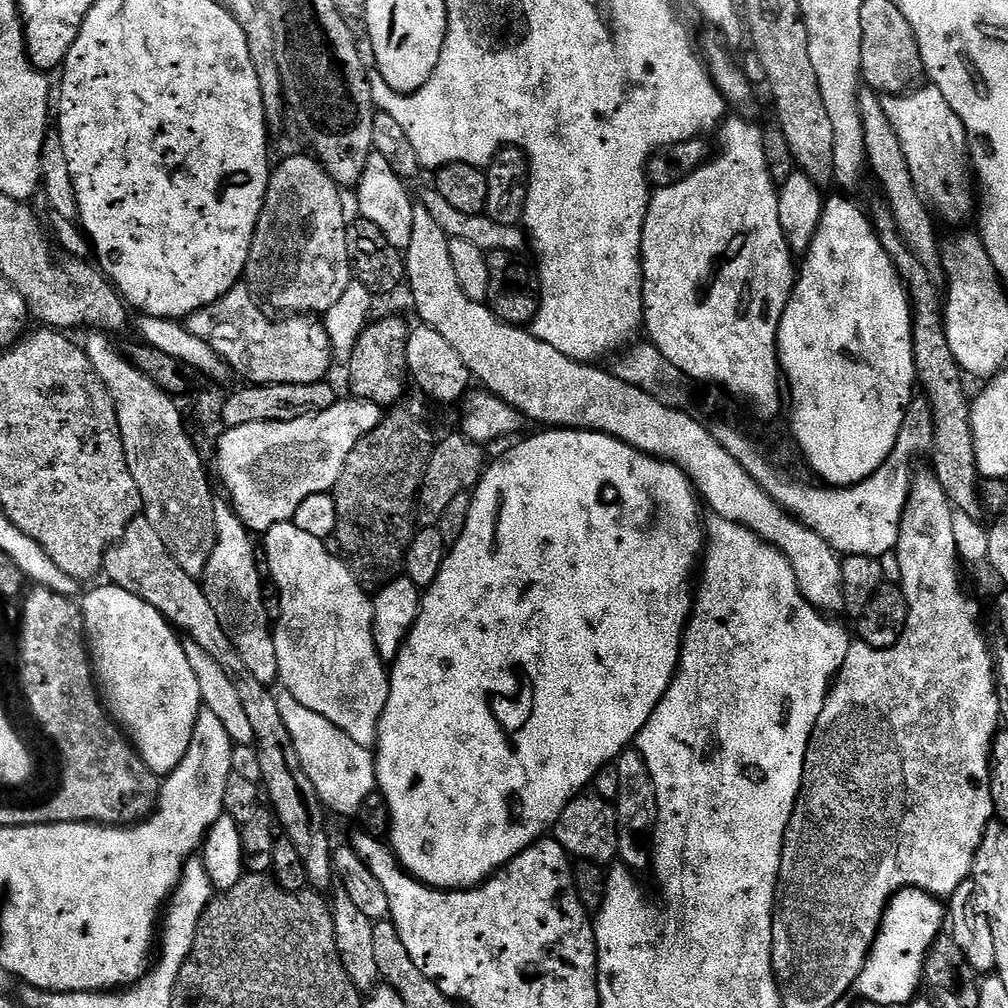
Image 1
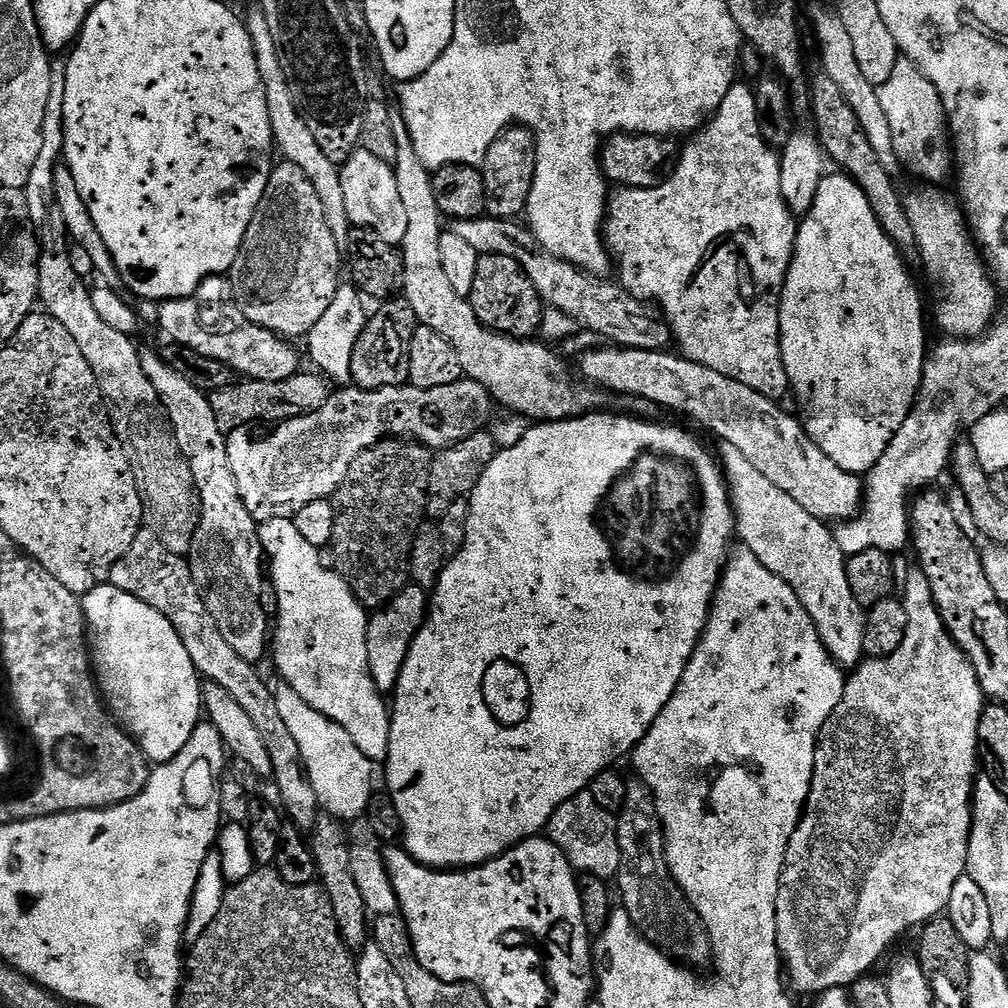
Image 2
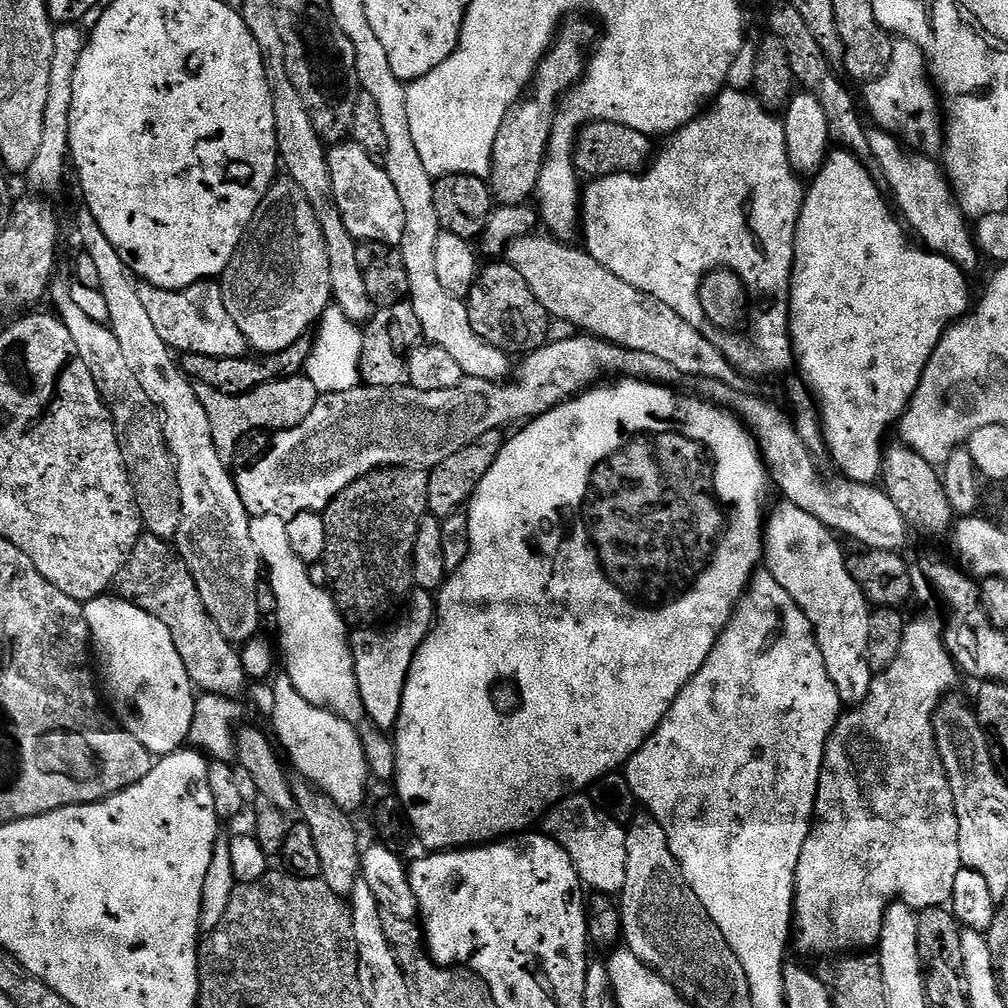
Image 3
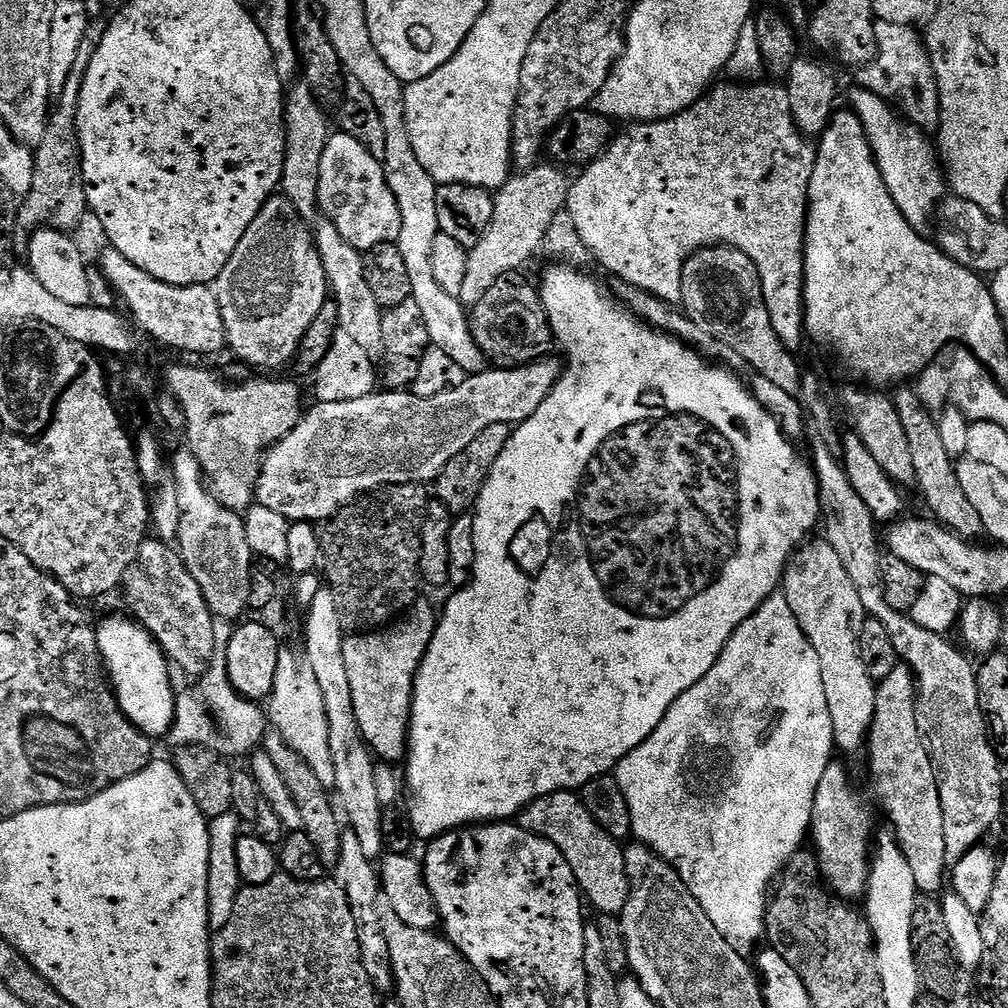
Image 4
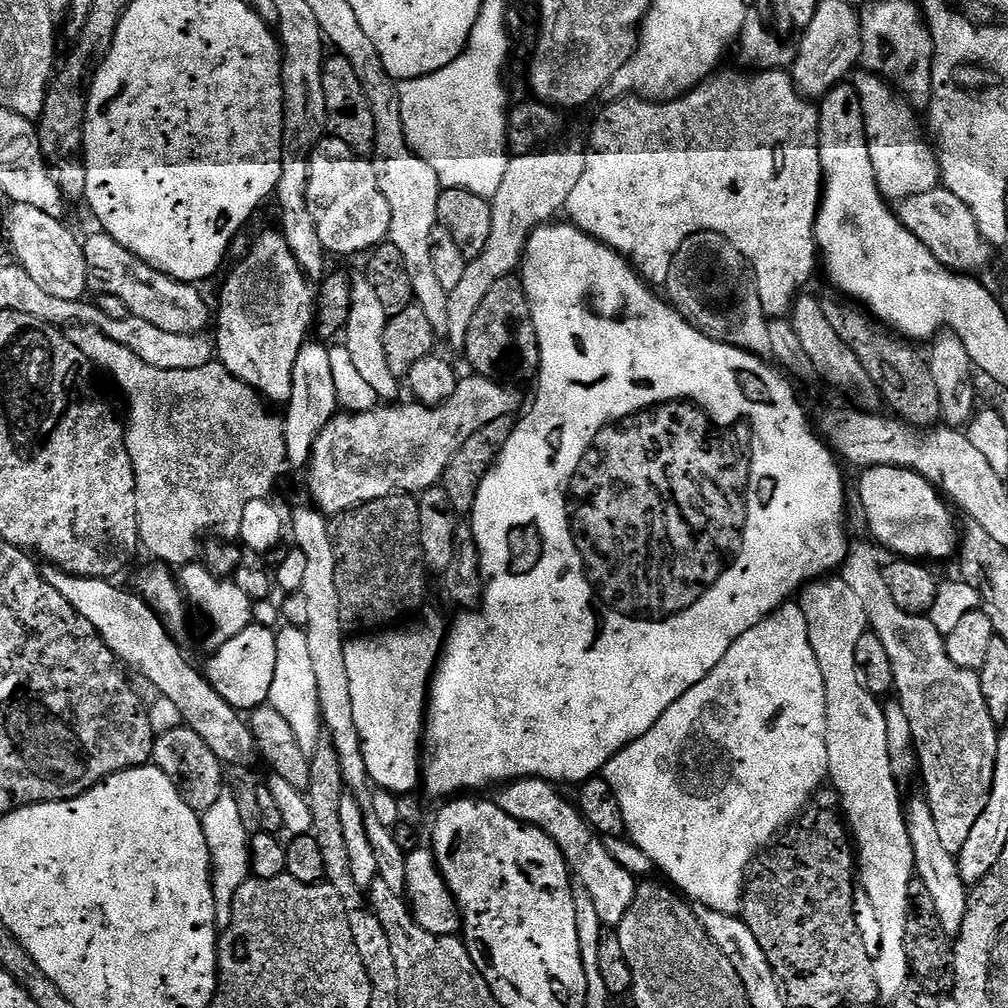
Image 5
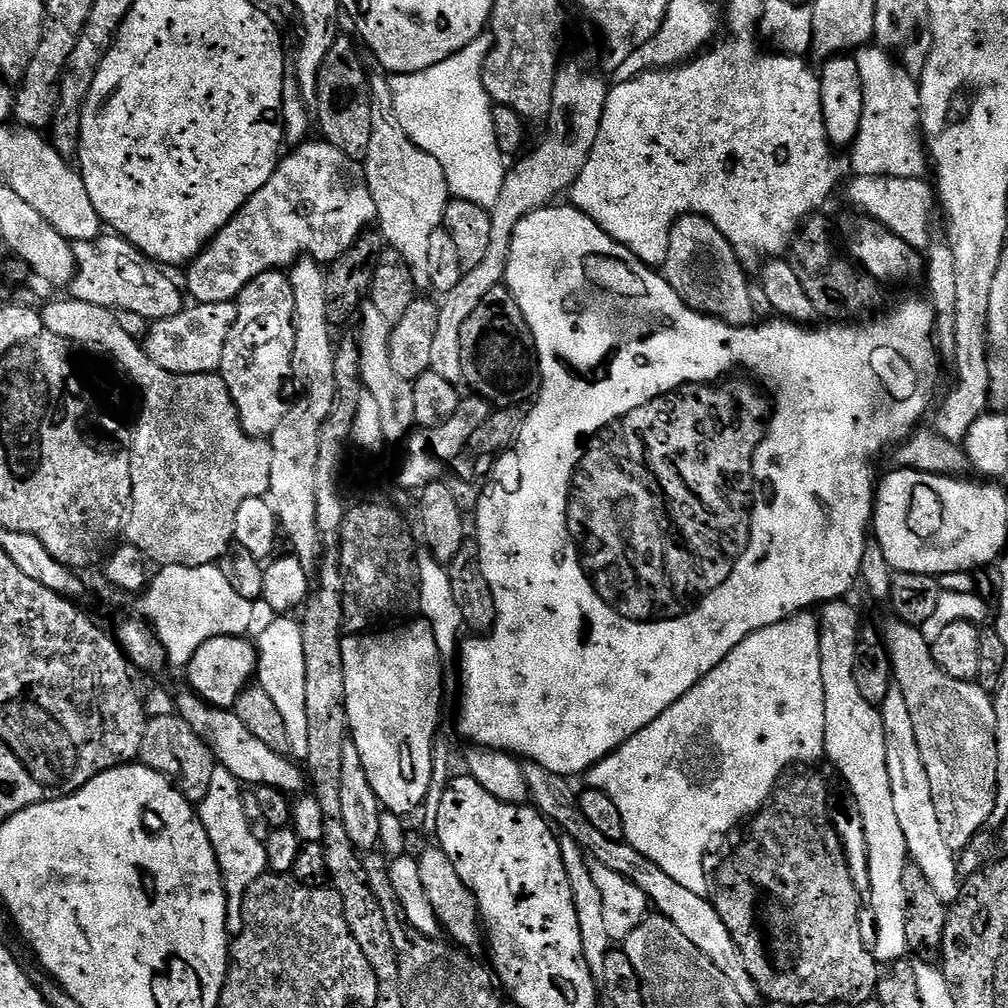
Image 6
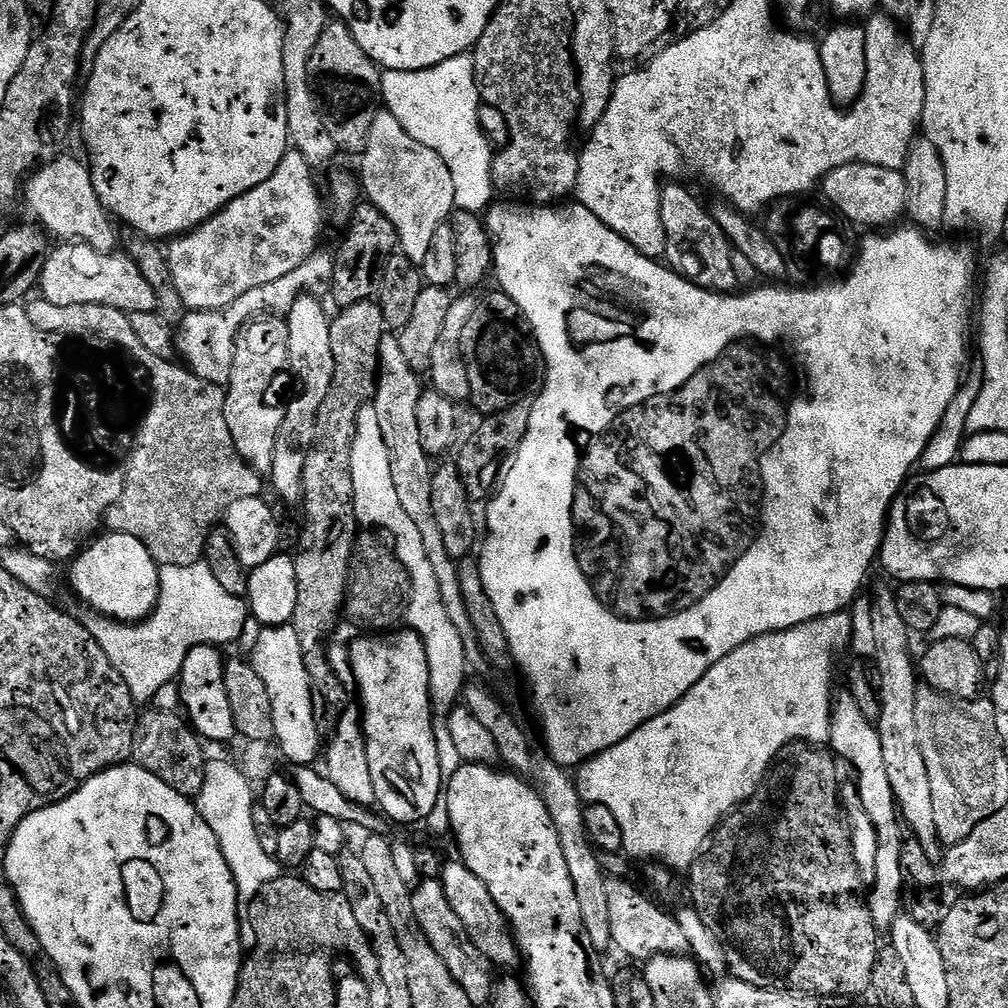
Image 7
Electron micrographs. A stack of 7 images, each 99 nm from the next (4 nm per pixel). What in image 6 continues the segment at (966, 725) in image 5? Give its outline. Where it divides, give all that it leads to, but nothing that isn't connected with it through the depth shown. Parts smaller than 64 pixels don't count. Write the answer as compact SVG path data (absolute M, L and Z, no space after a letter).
M893 619L893 624L884 628L882 643L892 657L894 684L905 694L907 709L914 722L915 737L930 778L934 807L938 812L939 825L942 826L943 840L950 850L960 854L970 843L981 835L984 823L989 823L996 805L996 787L998 786L998 742L994 738L996 715L992 705L992 696L987 687L971 680L950 678L932 656L932 646L923 631L917 625L906 624L903 620Z

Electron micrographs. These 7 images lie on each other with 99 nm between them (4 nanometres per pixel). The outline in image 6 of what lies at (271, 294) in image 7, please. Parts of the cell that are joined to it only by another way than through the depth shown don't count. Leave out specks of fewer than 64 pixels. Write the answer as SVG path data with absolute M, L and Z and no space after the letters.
M232 302L185 306L178 314L155 321L149 327L147 336L143 337L142 340L144 350L157 366L162 366L162 370L170 370L170 374L219 373L222 350L226 346L226 338L230 334L235 317L236 305Z

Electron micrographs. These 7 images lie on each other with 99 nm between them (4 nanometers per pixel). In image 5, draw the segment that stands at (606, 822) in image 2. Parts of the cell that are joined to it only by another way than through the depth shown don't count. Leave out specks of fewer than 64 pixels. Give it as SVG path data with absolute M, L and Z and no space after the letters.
M528 776L525 780L513 780L501 787L494 803L510 818L518 818L518 822L534 826L551 838L568 863L569 873L575 881L594 898L594 906L598 909L598 918L602 918L605 926L618 926L622 918L630 910L636 897L637 877L632 876L610 854L607 843L601 835L588 823L579 807L570 799L559 796L555 783L540 780L537 776Z

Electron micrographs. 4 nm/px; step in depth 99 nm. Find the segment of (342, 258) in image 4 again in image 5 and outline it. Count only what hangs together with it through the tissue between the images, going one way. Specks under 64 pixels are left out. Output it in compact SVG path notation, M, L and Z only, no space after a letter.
M353 275L351 277L352 289L350 290L350 316L349 321L342 333L342 345L350 352L352 363L358 369L360 377L363 377L371 389L377 395L380 402L396 402L401 399L400 388L402 392L401 381L394 374L390 374L390 366L386 363L386 346L384 345L384 335L386 334L386 326L388 325L389 316L386 314L386 306L382 306L382 301L378 298L378 293L374 290L374 286L370 286L367 275Z

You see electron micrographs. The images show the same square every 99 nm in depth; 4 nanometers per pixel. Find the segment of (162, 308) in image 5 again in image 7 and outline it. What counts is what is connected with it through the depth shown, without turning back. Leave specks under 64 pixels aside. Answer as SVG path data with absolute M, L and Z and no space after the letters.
M64 242L59 246L61 248L53 247L49 251L40 275L38 292L46 302L54 302L54 306L82 306L83 304L114 306L126 313L157 311L154 286L150 286L150 282L142 278L142 270L138 270L138 266L123 251L99 252L94 250L94 246L83 242Z

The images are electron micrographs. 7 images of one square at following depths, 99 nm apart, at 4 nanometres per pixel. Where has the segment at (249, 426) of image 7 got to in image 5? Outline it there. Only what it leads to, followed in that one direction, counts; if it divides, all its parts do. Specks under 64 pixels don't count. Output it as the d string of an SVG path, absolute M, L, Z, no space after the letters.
M275 231L262 233L225 278L220 288L220 317L214 320L214 352L219 363L224 364L234 378L256 389L265 401L284 406L292 393L294 362L298 362L298 354L313 327L314 288L298 266L298 258L290 254L283 231Z

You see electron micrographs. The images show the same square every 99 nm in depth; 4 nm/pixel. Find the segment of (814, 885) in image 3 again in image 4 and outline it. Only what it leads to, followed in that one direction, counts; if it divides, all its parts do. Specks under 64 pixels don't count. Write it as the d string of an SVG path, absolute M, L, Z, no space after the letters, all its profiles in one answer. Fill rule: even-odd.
M898 666L884 680L879 681L876 689L876 709L874 722L866 737L866 753L868 752L868 768L872 771L872 784L878 795L884 799L884 812L893 824L897 844L904 852L910 870L914 870L914 882L917 889L924 894L936 894L946 884L946 869L950 858L946 854L946 830L942 814L942 798L940 784L936 781L936 770L932 767L932 758L927 747L920 739L918 722L916 721L916 681L911 668ZM839 763L828 765L826 774L822 774L822 782L818 782L816 801L812 811L812 827L810 840L816 843L814 855L820 861L820 875L825 884L836 893L837 896L849 901L863 897L868 890L868 874L870 871L870 841L873 839L872 816L866 809L860 808L856 801L856 792L848 785L848 772L839 768Z

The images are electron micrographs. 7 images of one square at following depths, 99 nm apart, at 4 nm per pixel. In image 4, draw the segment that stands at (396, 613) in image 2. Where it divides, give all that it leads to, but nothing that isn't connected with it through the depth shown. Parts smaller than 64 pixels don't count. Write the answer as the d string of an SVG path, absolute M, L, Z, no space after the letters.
M424 598L417 599L416 603L408 609L407 613L395 622L389 623L387 626L379 630L369 630L359 634L348 634L344 637L344 645L342 646L342 659L346 661L346 675L350 678L350 695L354 697L354 714L358 718L358 726L362 738L372 749L373 757L379 758L384 762L403 761L410 747L410 725L412 722L412 691L416 689L416 675L420 669L420 664L424 660L426 650L430 646L430 642L434 638L434 630L436 629L436 621L438 619L438 608Z

